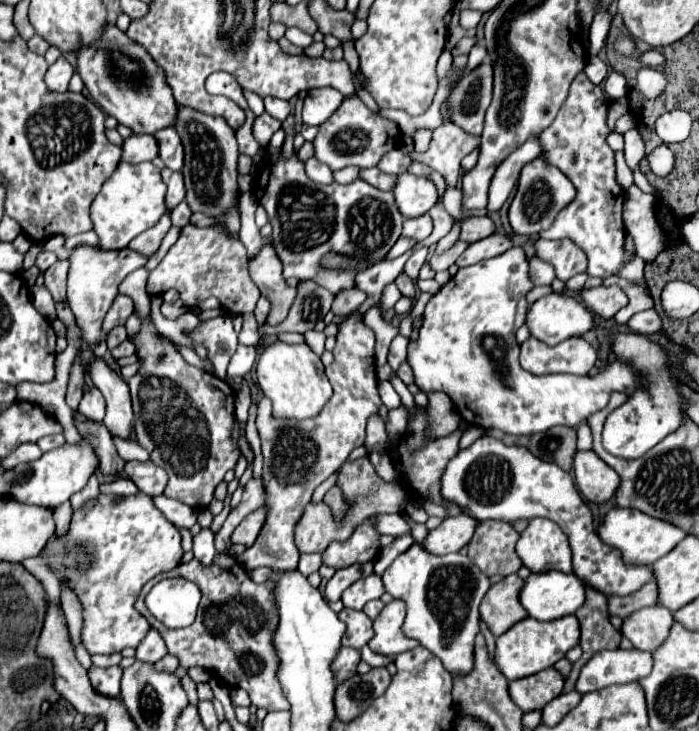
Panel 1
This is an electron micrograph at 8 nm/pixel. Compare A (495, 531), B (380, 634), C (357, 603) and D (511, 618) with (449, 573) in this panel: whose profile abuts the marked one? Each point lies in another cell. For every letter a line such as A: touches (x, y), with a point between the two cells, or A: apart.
A: touches (477, 565)
B: touches (403, 622)
C: touches (383, 584)
D: touches (481, 601)

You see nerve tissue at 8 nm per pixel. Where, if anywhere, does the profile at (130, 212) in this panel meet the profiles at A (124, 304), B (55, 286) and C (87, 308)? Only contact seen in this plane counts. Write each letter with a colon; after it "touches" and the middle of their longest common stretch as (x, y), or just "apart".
A: apart
B: apart
C: touches (112, 248)

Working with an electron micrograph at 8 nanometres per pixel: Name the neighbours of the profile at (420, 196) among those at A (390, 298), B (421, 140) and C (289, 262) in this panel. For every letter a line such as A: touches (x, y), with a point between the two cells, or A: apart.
A: apart
B: apart
C: touches (396, 205)

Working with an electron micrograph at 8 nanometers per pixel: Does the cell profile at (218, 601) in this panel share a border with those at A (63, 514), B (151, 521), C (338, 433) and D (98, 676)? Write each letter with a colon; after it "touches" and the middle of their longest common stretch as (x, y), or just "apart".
A: apart
B: touches (167, 570)
C: touches (241, 564)
D: apart

